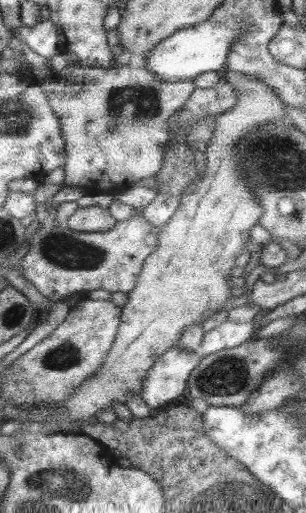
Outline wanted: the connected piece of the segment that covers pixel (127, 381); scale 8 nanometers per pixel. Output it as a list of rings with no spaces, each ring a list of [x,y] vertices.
[[[223,69],[221,71],[221,79],[223,79],[224,81],[228,82],[233,88],[234,90],[236,90],[236,98],[237,98],[237,101],[236,101],[236,106],[235,107],[232,107],[232,110],[229,110],[229,111],[224,111],[224,113],[222,113],[221,115],[218,115],[215,117],[215,122],[213,123],[213,129],[212,129],[212,137],[210,137],[210,139],[206,142],[206,145],[205,145],[205,151],[204,151],[204,173],[202,176],[198,177],[196,179],[196,187],[195,187],[195,190],[193,192],[190,192],[188,193],[188,195],[181,195],[180,197],[180,201],[178,202],[178,209],[176,209],[174,211],[174,213],[171,215],[171,217],[168,219],[168,223],[164,223],[164,225],[160,228],[160,231],[158,231],[158,239],[156,239],[156,250],[155,251],[152,251],[152,253],[150,253],[150,255],[148,255],[146,258],[144,258],[144,261],[142,263],[142,267],[140,269],[140,273],[138,273],[138,277],[136,277],[136,281],[134,283],[134,285],[132,286],[132,289],[130,289],[130,291],[128,291],[127,293],[127,301],[126,303],[124,303],[124,305],[122,307],[120,307],[120,321],[118,321],[118,329],[116,329],[116,335],[114,335],[114,341],[112,341],[112,345],[110,345],[110,349],[108,349],[108,353],[106,353],[106,355],[104,355],[104,359],[102,359],[102,363],[100,363],[100,367],[98,369],[96,369],[96,371],[94,371],[94,373],[92,373],[92,375],[90,375],[90,377],[88,377],[88,379],[86,379],[86,381],[82,381],[82,383],[80,383],[80,385],[78,387],[76,387],[76,389],[74,389],[74,391],[72,391],[72,395],[70,395],[70,397],[68,397],[68,399],[64,399],[64,401],[60,401],[58,403],[54,403],[52,405],[55,405],[56,406],[56,411],[57,411],[57,414],[54,415],[54,417],[48,421],[49,423],[51,423],[52,425],[52,428],[48,429],[48,428],[43,428],[43,424],[42,423],[42,428],[37,430],[37,429],[32,429],[30,428],[30,425],[29,425],[29,422],[31,421],[27,421],[24,417],[18,417],[17,420],[18,422],[21,423],[21,427],[19,429],[16,429],[18,430],[18,432],[32,432],[32,434],[56,434],[56,433],[73,433],[73,431],[75,431],[75,429],[77,429],[77,427],[81,427],[81,425],[83,424],[90,424],[90,421],[92,419],[92,416],[95,417],[95,413],[97,411],[102,411],[104,409],[108,409],[108,408],[111,408],[113,407],[113,402],[114,401],[118,401],[122,404],[124,404],[124,398],[126,398],[126,396],[130,396],[130,394],[140,394],[140,388],[142,388],[142,382],[144,382],[144,376],[146,376],[146,372],[148,372],[148,368],[150,366],[152,366],[152,364],[154,364],[154,362],[156,361],[156,359],[158,359],[158,357],[160,357],[160,355],[162,355],[164,352],[166,352],[166,350],[170,349],[170,346],[172,346],[172,344],[174,344],[174,342],[177,342],[178,341],[178,338],[180,338],[180,334],[182,334],[182,332],[184,332],[184,329],[188,328],[188,326],[192,326],[192,324],[201,324],[204,319],[208,318],[208,316],[212,315],[213,313],[216,313],[216,312],[219,312],[220,310],[228,310],[231,306],[230,306],[230,303],[232,302],[232,300],[234,299],[234,297],[232,297],[231,293],[230,293],[230,287],[228,286],[228,284],[226,283],[227,279],[231,278],[230,277],[230,269],[232,269],[232,267],[234,267],[234,260],[236,258],[236,256],[240,255],[241,253],[243,253],[243,248],[244,248],[244,245],[246,242],[248,242],[250,240],[249,236],[248,236],[248,233],[249,233],[249,229],[250,227],[252,227],[254,224],[258,223],[258,218],[260,218],[260,214],[262,214],[262,209],[260,209],[260,205],[258,205],[258,199],[256,199],[256,195],[252,195],[252,191],[248,191],[248,187],[246,187],[246,185],[244,185],[244,179],[240,179],[240,163],[238,163],[238,159],[236,159],[236,151],[234,151],[234,144],[236,144],[236,142],[238,142],[238,138],[244,136],[244,134],[246,134],[246,132],[250,132],[252,131],[252,128],[254,128],[254,126],[262,126],[268,122],[277,122],[277,121],[281,121],[281,122],[287,122],[286,121],[286,113],[285,113],[285,107],[276,97],[276,95],[274,95],[274,93],[272,93],[272,91],[270,91],[270,87],[266,87],[266,85],[264,85],[264,83],[260,83],[260,81],[256,81],[256,79],[252,79],[252,77],[248,77],[248,75],[244,75],[244,73],[236,73],[236,71],[230,71],[228,69]]]

